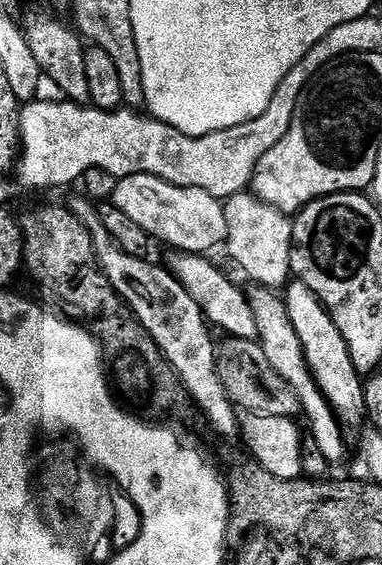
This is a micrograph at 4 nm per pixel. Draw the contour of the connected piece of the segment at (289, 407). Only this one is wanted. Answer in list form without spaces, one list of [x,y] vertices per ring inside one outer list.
[[[227,336],[226,342],[221,342],[218,355],[218,374],[228,391],[230,401],[237,405],[239,410],[256,417],[289,417],[297,418],[302,413],[300,399],[297,398],[296,391],[277,373],[276,368],[268,363],[268,358],[264,355],[257,340],[249,341],[239,337]]]

